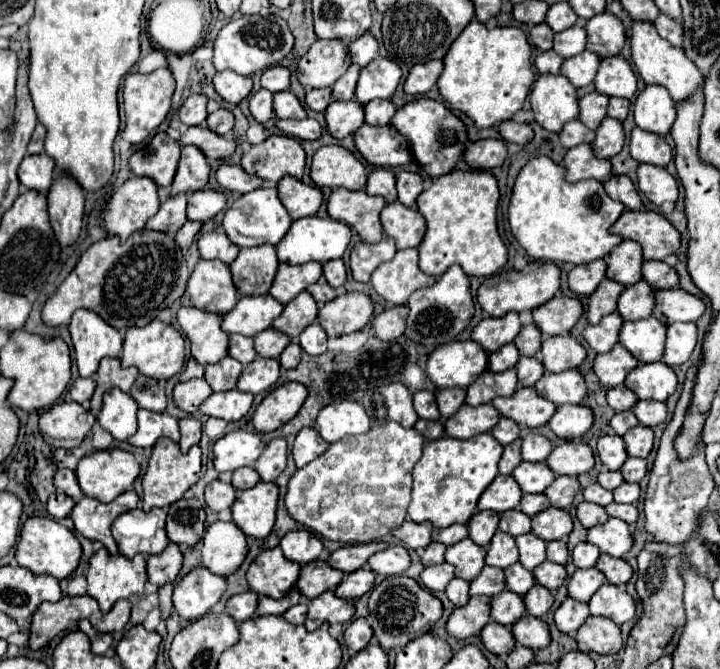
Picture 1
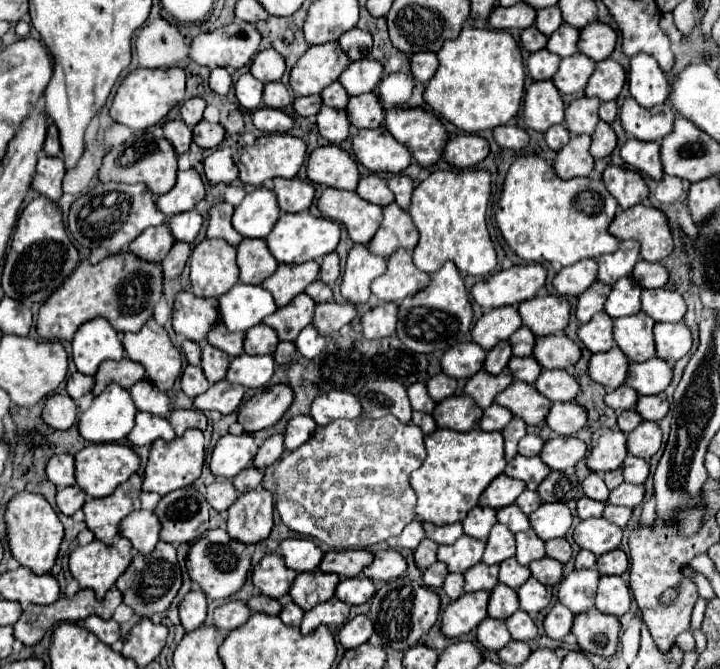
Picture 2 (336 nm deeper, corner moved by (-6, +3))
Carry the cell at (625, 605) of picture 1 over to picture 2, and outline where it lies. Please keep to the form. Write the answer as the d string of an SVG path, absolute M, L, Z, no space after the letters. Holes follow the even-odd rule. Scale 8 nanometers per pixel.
M602 575L598 583L598 595L596 595L596 609L622 617L630 609L630 589L628 583L622 577L608 577Z

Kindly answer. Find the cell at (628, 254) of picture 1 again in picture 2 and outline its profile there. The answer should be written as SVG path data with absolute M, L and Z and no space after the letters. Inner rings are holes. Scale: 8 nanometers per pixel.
M622 241L620 249L610 255L598 257L598 281L614 285L618 279L632 275L634 265L640 261L640 243Z

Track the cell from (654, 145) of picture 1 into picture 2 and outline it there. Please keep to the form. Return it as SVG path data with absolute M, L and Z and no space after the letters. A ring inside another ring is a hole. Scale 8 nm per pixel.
M628 97L620 109L620 121L624 131L634 139L660 141L674 127L674 111L666 103L644 109L632 97Z

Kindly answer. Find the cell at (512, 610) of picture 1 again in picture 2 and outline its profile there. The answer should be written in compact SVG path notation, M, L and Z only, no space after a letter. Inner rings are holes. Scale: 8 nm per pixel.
M498 583L492 593L490 593L490 601L488 601L488 615L494 619L508 619L510 615L514 615L520 609L518 605L518 597L516 591L506 587L504 583Z

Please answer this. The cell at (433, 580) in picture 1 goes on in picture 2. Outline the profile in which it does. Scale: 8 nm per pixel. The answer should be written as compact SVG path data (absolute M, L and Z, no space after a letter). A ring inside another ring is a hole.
M436 561L432 567L428 567L424 571L424 583L432 589L438 589L444 585L444 579L448 575L448 567L442 561Z

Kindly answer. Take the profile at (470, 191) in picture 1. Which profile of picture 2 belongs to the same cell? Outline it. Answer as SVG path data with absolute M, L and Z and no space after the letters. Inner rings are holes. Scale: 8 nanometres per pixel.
M484 169L434 171L424 179L412 195L408 213L418 227L420 241L414 255L414 265L424 273L434 273L444 261L452 259L466 275L488 275L494 271L498 259L494 243L486 227L486 209L490 199L490 173Z

